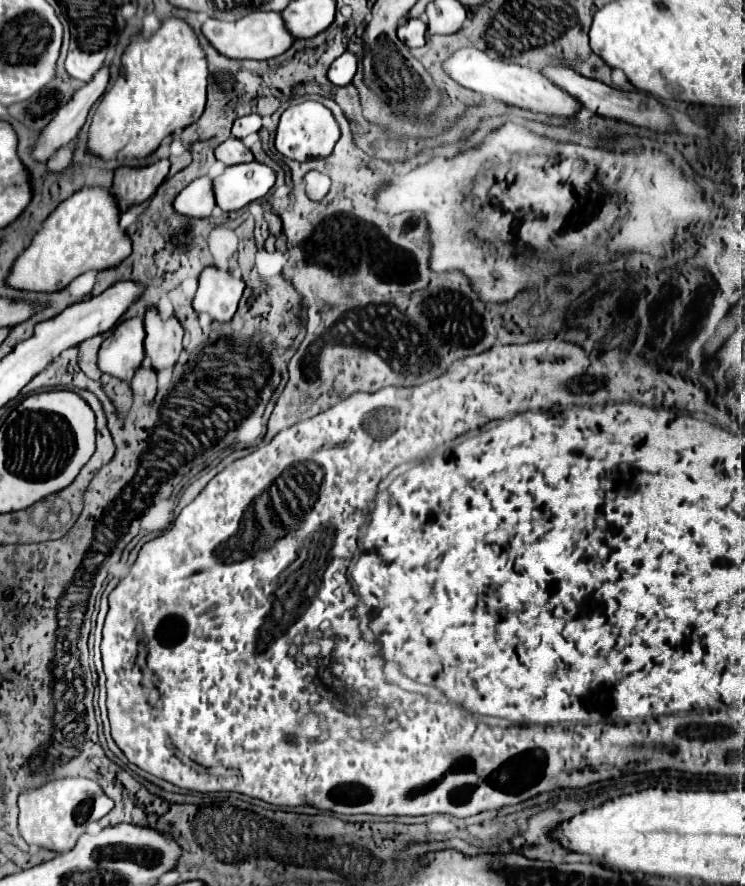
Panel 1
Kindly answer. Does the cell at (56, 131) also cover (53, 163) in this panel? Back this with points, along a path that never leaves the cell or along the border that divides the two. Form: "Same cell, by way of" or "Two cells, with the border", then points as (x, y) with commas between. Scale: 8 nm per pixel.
Two cells, with the border (46, 162), (63, 144), (67, 144), (73, 138), (78, 137)

